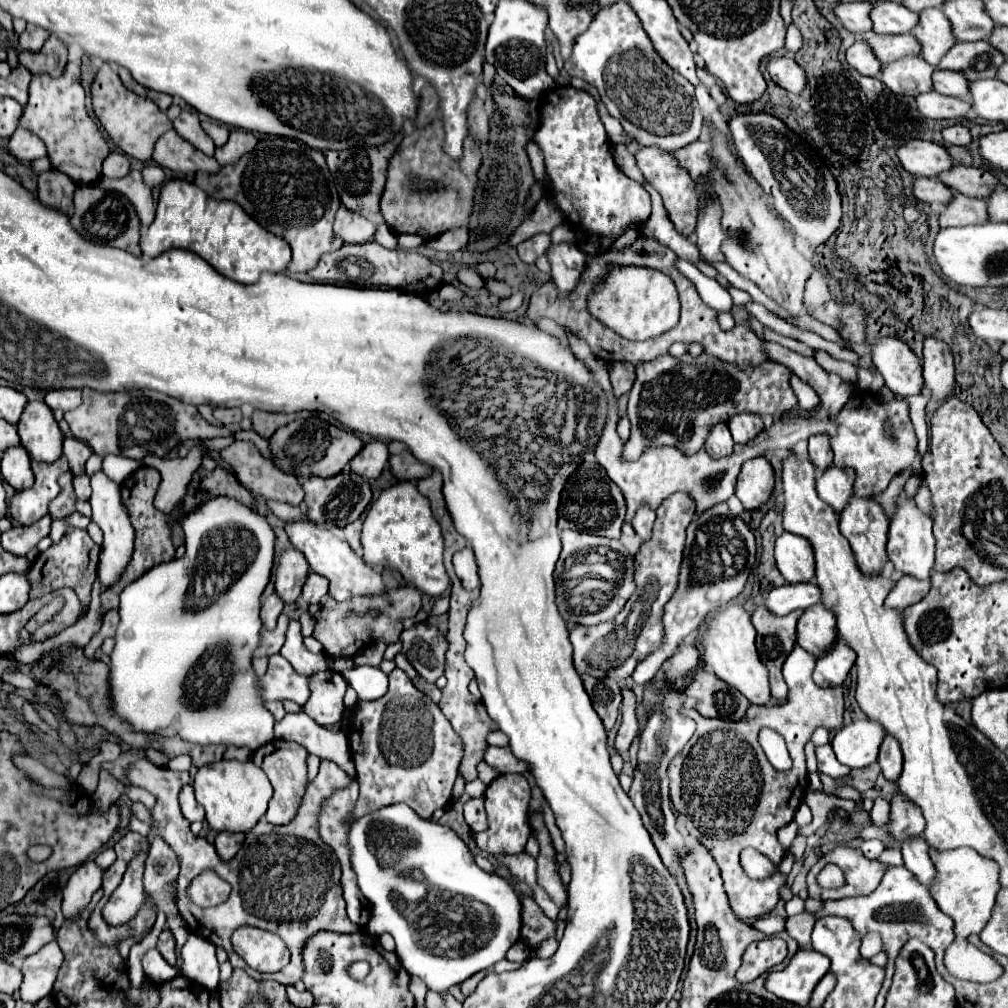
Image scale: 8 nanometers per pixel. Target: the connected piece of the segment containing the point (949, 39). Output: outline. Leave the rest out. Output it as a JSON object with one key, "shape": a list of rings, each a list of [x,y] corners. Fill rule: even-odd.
{"shape":[[[927,8],[921,12],[921,22],[911,32],[923,46],[923,58],[931,66],[939,66],[939,58],[951,50],[957,42],[951,34],[951,22],[941,12],[941,8]]]}

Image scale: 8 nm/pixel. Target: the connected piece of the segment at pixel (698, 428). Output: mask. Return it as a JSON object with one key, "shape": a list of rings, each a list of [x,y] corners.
{"shape":[[[665,354],[651,362],[639,364],[635,368],[635,374],[637,378],[629,392],[629,410],[627,410],[627,416],[631,420],[631,436],[625,442],[623,460],[639,458],[647,446],[675,446],[683,450],[687,456],[691,456],[703,448],[711,426],[719,422],[729,422],[739,412],[749,412],[757,416],[773,416],[777,412],[787,414],[797,408],[797,398],[789,384],[793,372],[779,362],[765,362],[761,366],[739,370],[737,366],[721,362],[707,354],[701,354],[697,358],[689,354],[683,354],[679,358]]]}

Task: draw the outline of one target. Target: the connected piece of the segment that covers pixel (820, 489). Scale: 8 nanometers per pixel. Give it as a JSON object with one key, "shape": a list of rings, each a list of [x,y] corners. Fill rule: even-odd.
{"shape":[[[831,466],[817,478],[817,494],[823,502],[827,502],[837,514],[843,512],[849,498],[853,496],[853,470],[851,468],[835,468]]]}

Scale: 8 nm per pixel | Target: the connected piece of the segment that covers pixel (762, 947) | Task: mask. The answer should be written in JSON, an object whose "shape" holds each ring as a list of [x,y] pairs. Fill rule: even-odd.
{"shape":[[[775,935],[753,942],[743,954],[741,968],[737,970],[737,980],[739,982],[755,980],[757,976],[769,972],[775,964],[783,962],[787,953],[786,942]]]}

